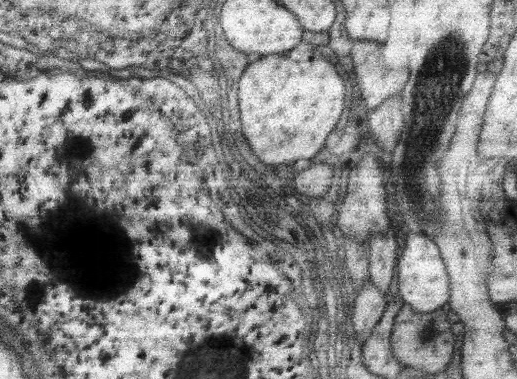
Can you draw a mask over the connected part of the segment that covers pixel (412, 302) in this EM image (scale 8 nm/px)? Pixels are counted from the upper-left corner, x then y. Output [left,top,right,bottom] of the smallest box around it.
[396,234,448,313]

